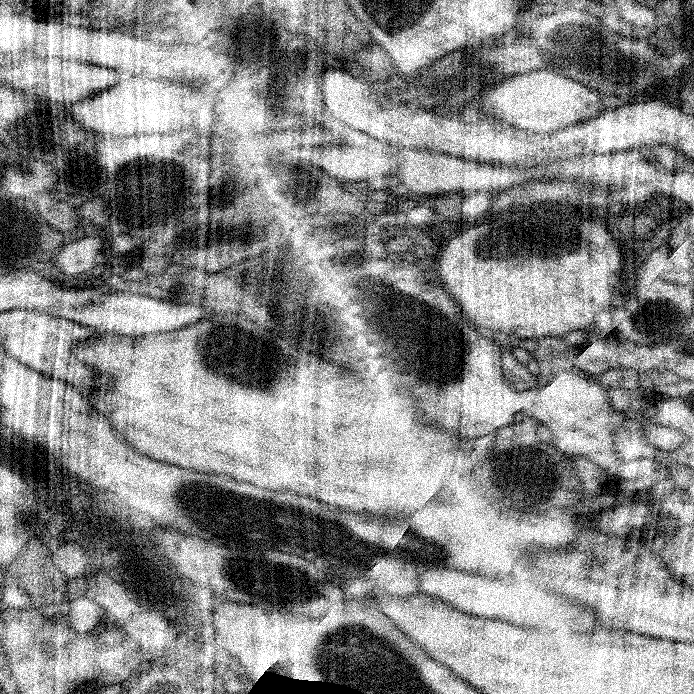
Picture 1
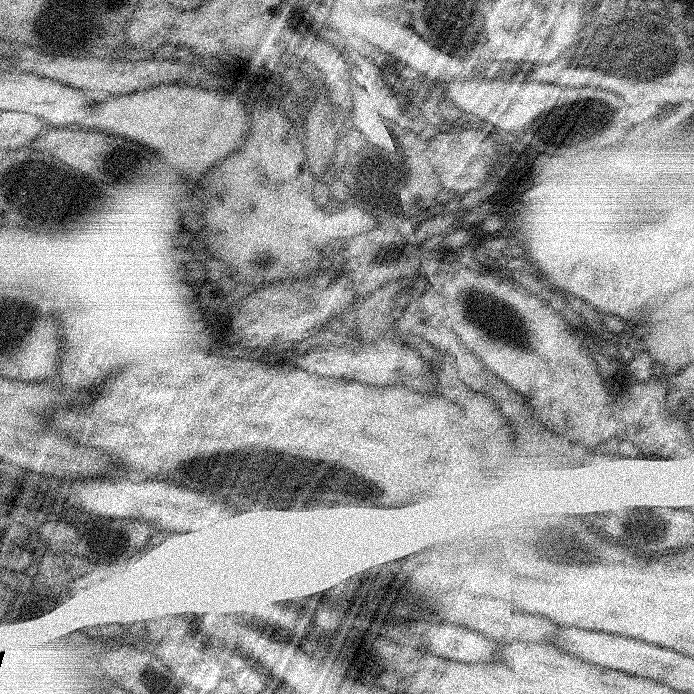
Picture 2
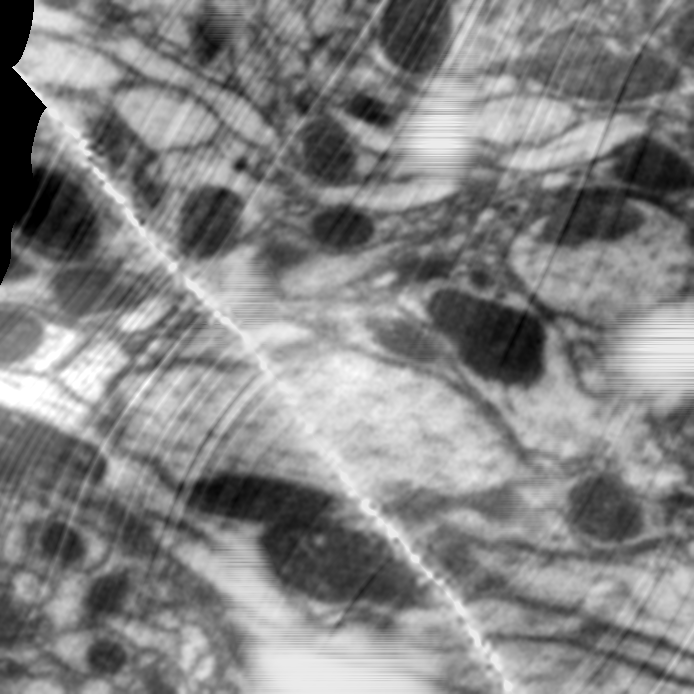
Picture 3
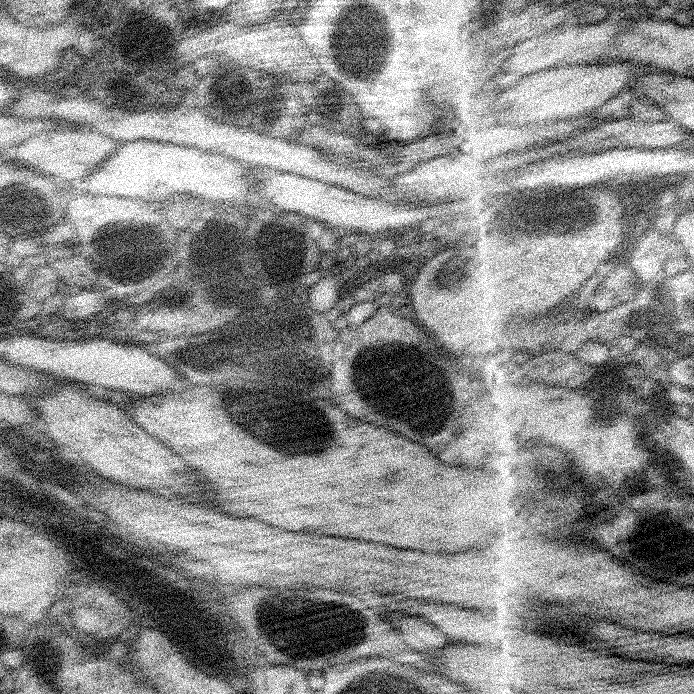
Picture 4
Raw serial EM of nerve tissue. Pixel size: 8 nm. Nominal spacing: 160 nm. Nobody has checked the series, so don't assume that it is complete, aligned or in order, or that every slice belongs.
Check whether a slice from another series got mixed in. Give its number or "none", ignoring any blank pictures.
none

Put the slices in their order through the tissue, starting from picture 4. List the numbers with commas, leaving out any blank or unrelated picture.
4, 1, 3, 2

